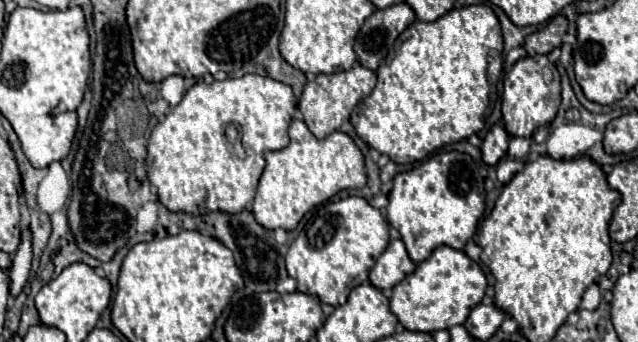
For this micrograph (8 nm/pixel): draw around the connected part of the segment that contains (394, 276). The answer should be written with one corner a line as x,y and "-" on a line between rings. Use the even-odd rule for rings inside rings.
390,240
388,248
382,252
382,256
376,260
376,264
370,270
370,282
384,290
394,288
404,276
414,272
416,264
410,260
404,242
402,240

